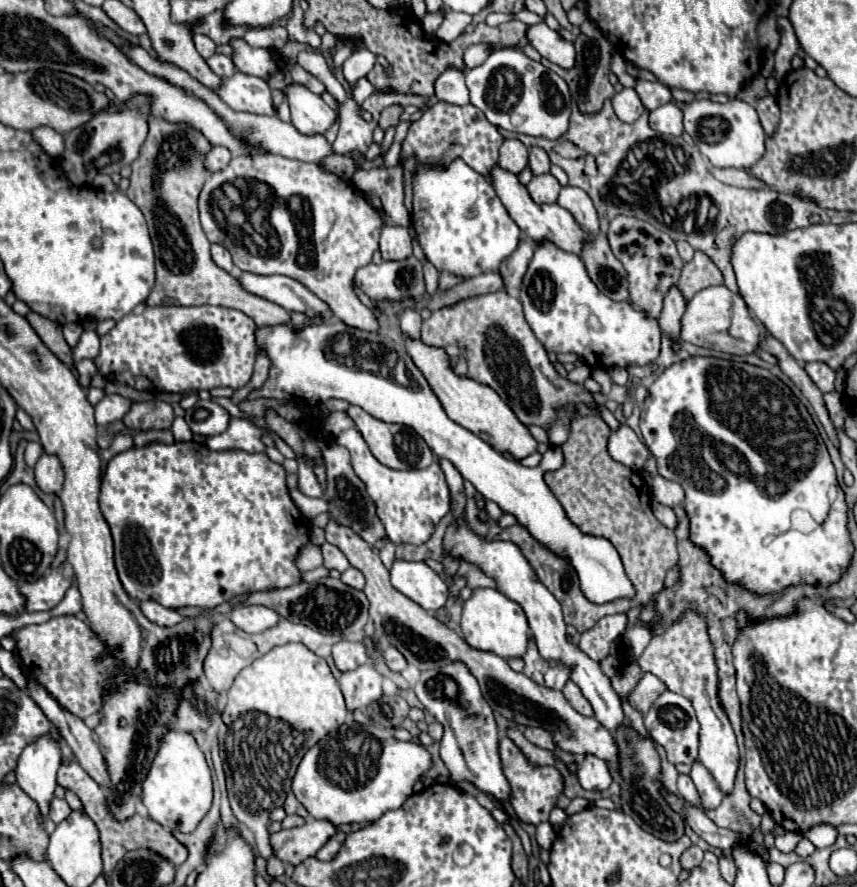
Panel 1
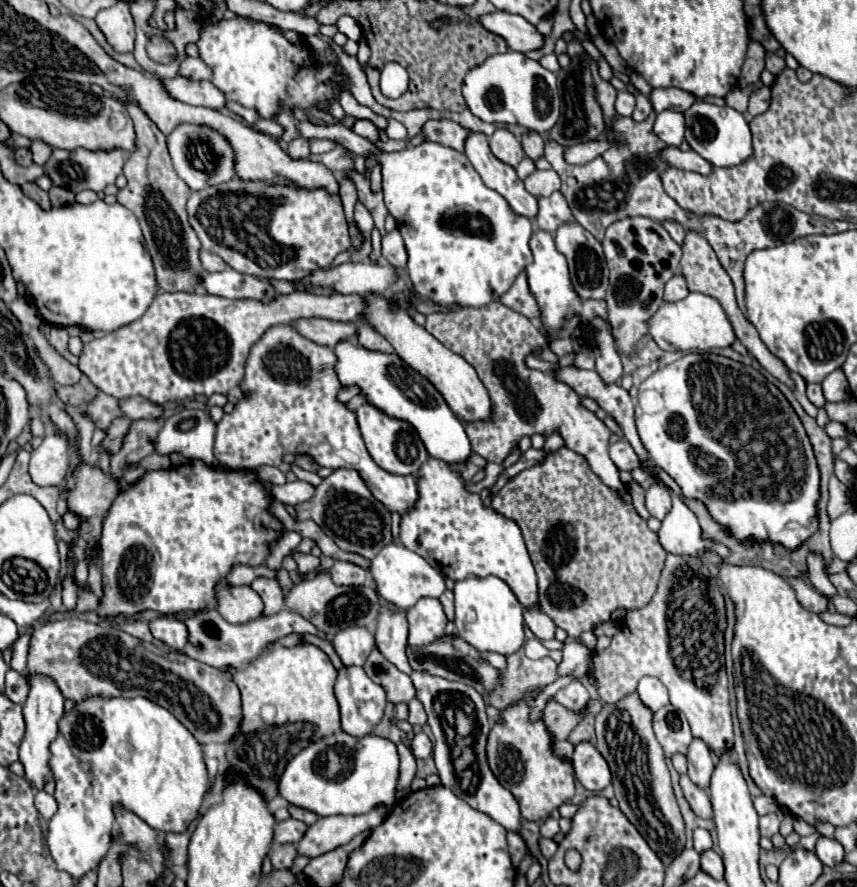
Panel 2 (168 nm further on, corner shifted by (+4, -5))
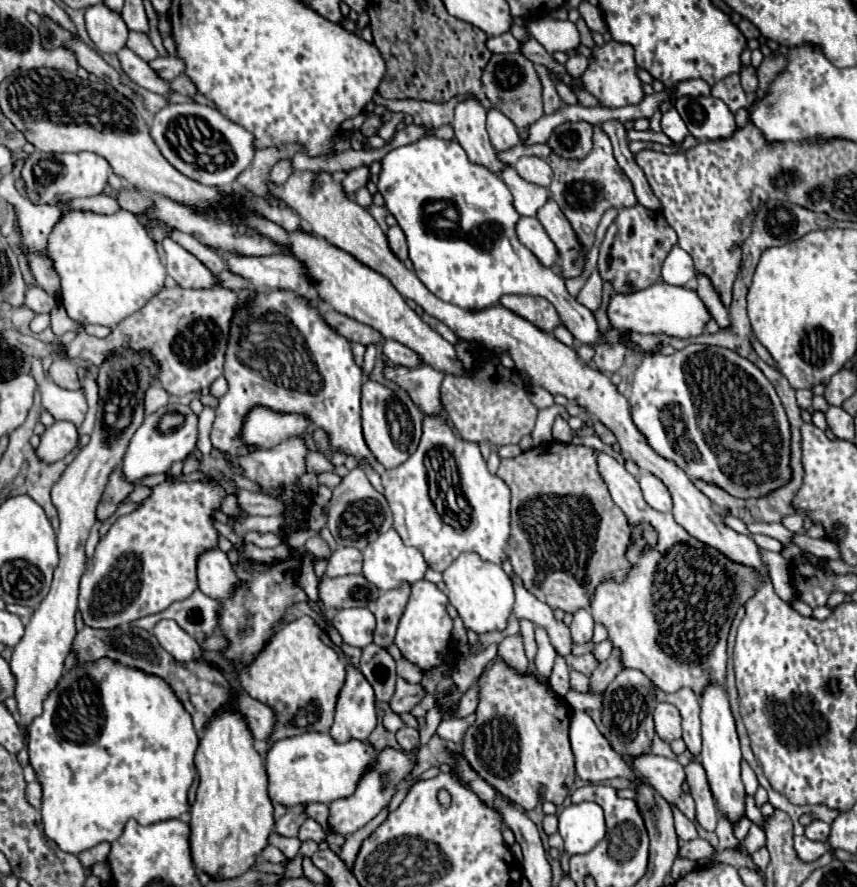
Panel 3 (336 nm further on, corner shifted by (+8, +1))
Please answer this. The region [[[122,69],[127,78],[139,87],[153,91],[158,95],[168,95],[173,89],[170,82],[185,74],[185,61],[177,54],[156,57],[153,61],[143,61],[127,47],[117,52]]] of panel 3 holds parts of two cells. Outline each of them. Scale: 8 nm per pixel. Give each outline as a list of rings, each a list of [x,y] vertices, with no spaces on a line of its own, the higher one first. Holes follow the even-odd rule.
[[[121,48],[117,52],[117,59],[119,59],[127,78],[132,79],[137,86],[162,96],[173,91],[170,82],[160,78],[160,75],[150,67],[149,62],[140,59],[131,49]]]
[[[177,54],[156,57],[149,62],[149,65],[160,75],[160,78],[169,82],[174,81],[179,75],[185,74],[185,61]]]

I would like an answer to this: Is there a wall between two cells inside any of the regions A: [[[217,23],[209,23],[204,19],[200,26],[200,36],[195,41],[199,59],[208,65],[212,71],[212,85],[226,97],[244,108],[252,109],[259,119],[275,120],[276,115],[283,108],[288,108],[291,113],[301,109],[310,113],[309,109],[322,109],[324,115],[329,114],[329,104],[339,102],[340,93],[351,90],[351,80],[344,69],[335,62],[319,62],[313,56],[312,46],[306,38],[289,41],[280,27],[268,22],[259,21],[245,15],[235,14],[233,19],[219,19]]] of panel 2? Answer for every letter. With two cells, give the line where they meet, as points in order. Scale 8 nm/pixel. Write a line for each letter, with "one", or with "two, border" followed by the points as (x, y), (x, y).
A: one

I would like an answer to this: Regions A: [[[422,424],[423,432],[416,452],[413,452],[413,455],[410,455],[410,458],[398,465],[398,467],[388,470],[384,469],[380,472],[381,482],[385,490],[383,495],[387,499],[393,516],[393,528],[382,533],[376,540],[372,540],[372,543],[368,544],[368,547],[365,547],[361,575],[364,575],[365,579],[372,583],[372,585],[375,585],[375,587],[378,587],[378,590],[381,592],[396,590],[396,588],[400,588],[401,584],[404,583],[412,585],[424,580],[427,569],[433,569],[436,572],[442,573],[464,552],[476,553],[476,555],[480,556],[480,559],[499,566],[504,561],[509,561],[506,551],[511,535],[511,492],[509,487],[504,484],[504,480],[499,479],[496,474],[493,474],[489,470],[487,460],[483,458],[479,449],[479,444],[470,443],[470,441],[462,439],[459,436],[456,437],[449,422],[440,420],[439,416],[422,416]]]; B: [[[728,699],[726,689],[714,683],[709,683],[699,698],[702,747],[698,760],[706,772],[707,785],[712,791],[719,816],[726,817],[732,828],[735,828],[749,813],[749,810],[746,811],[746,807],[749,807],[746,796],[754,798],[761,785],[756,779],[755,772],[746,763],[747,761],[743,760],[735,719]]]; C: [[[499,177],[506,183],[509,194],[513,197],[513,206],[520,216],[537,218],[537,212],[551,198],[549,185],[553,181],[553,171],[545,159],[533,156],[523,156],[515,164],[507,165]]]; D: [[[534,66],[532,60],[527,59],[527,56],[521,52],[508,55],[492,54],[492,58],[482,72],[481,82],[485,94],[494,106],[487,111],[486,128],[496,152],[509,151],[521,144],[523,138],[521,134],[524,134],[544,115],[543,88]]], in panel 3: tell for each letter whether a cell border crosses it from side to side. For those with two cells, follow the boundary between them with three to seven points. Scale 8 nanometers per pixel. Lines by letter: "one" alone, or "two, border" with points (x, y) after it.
A: two, border (394, 528), (405, 544), (414, 546), (421, 553), (429, 568)
B: two, border (742, 759), (740, 762), (740, 775), (747, 794)
C: two, border (512, 165), (528, 182), (548, 188)
D: two, border (494, 107), (508, 119), (521, 133)

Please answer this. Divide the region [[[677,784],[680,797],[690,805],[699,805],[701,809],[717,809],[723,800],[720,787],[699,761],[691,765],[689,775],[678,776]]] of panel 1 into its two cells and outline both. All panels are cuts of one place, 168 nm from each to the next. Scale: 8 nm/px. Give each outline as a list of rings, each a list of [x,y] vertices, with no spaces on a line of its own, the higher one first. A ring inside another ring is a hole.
[[[699,761],[691,765],[690,778],[700,796],[699,807],[706,810],[714,810],[719,808],[723,794],[720,787],[717,787],[716,781],[709,775],[706,767]]]
[[[679,775],[677,784],[680,797],[690,803],[690,805],[699,805],[700,796],[690,775]]]

